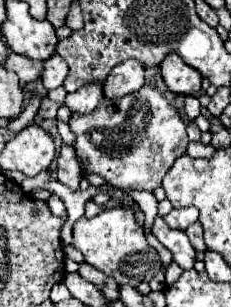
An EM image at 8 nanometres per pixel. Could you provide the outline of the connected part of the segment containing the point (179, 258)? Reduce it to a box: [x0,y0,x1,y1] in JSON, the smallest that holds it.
[152,216,196,270]

